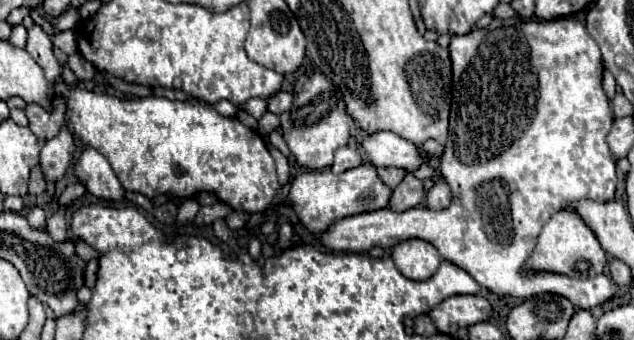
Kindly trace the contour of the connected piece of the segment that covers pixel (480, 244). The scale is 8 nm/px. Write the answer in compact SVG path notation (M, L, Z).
M494 18L488 28L454 36L450 42L450 58L454 68L452 110L440 172L452 188L452 204L440 212L412 208L398 214L390 208L382 208L346 216L330 224L328 230L318 236L320 244L334 252L368 252L374 246L390 248L400 240L422 238L434 244L444 260L464 268L482 288L494 294L530 298L534 294L552 292L566 296L576 308L584 310L612 300L616 296L616 284L606 274L590 280L576 280L562 274L522 270L524 260L534 250L540 228L552 214L584 198L596 202L614 200L616 164L606 144L614 114L602 90L602 54L586 32L586 26L574 18L550 22Z

